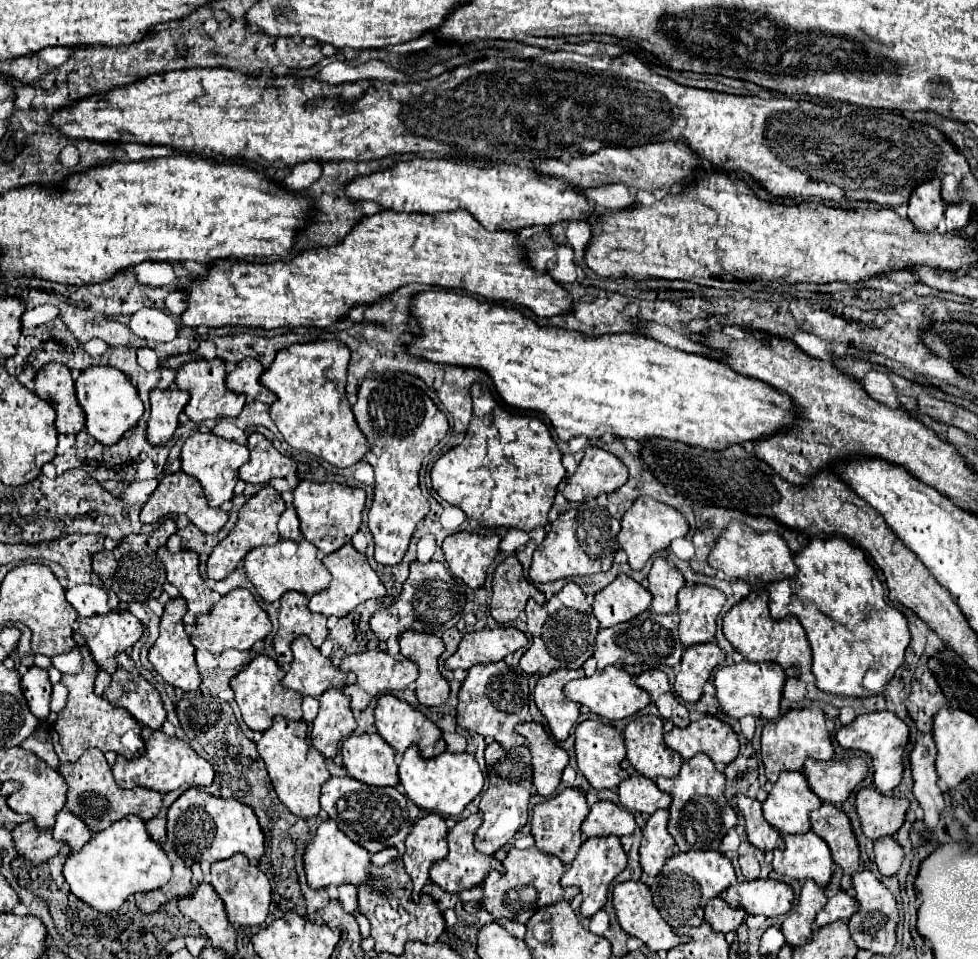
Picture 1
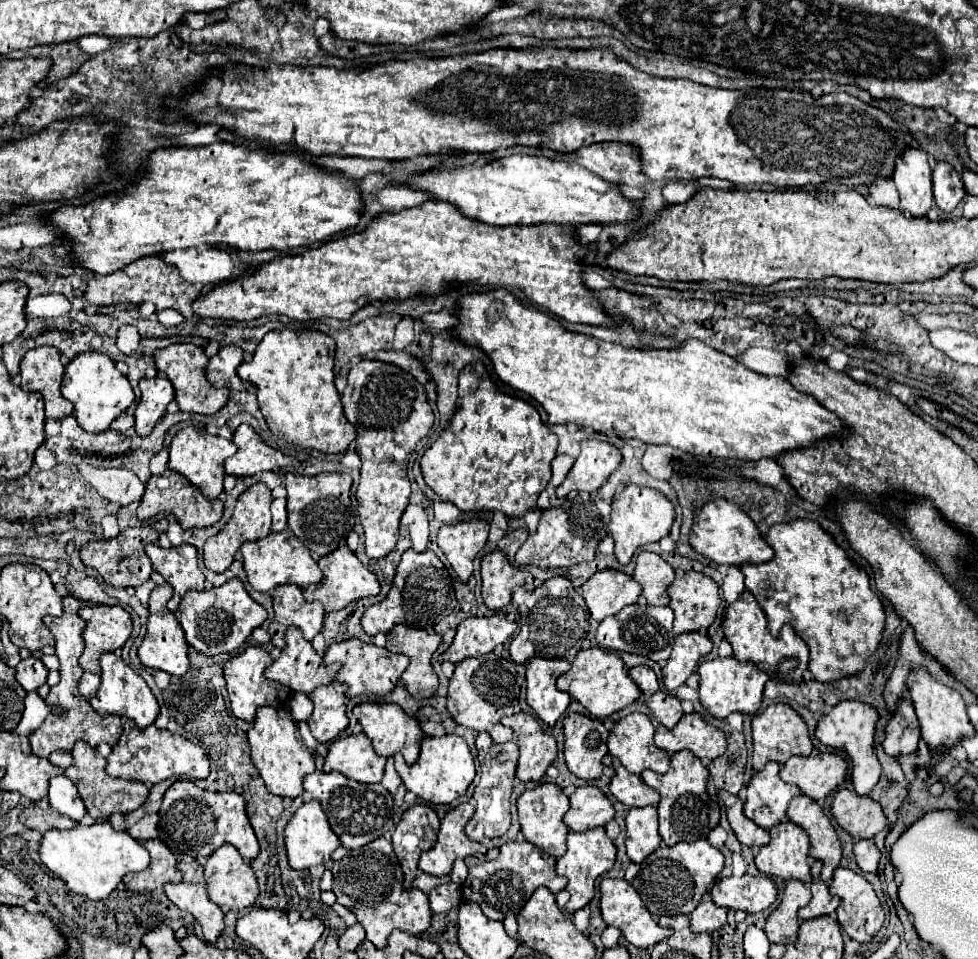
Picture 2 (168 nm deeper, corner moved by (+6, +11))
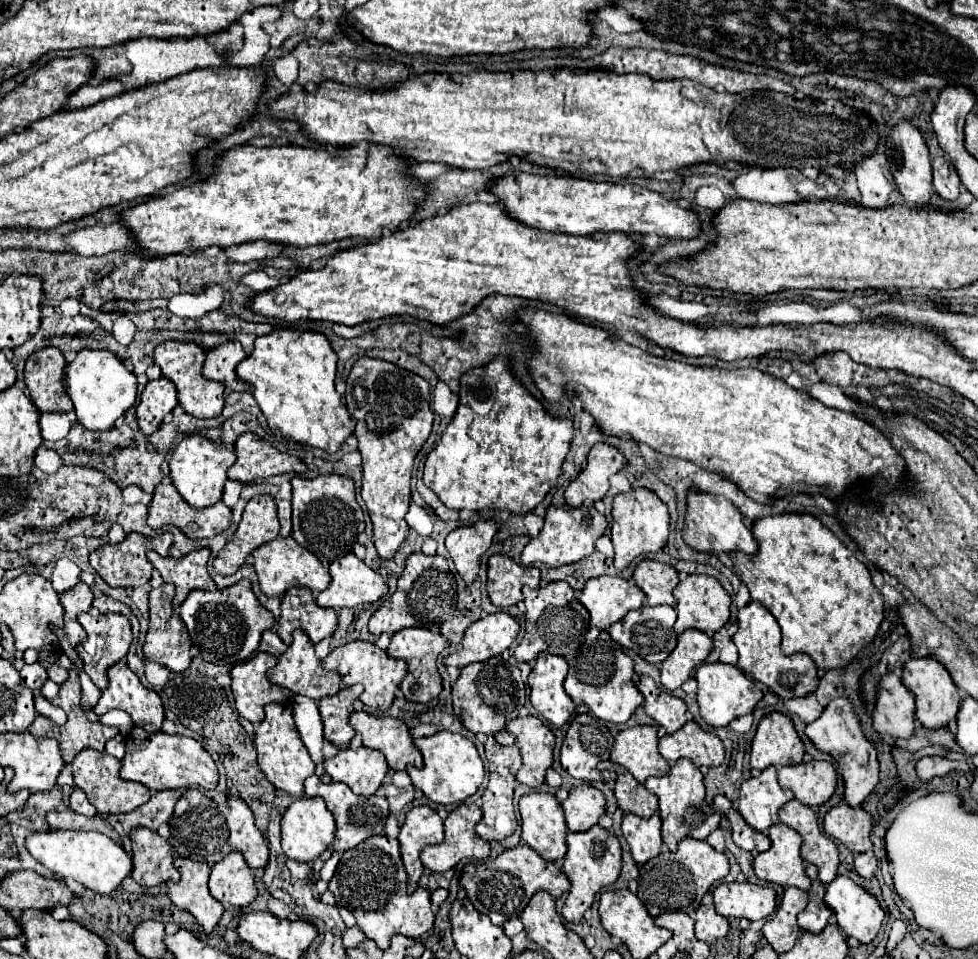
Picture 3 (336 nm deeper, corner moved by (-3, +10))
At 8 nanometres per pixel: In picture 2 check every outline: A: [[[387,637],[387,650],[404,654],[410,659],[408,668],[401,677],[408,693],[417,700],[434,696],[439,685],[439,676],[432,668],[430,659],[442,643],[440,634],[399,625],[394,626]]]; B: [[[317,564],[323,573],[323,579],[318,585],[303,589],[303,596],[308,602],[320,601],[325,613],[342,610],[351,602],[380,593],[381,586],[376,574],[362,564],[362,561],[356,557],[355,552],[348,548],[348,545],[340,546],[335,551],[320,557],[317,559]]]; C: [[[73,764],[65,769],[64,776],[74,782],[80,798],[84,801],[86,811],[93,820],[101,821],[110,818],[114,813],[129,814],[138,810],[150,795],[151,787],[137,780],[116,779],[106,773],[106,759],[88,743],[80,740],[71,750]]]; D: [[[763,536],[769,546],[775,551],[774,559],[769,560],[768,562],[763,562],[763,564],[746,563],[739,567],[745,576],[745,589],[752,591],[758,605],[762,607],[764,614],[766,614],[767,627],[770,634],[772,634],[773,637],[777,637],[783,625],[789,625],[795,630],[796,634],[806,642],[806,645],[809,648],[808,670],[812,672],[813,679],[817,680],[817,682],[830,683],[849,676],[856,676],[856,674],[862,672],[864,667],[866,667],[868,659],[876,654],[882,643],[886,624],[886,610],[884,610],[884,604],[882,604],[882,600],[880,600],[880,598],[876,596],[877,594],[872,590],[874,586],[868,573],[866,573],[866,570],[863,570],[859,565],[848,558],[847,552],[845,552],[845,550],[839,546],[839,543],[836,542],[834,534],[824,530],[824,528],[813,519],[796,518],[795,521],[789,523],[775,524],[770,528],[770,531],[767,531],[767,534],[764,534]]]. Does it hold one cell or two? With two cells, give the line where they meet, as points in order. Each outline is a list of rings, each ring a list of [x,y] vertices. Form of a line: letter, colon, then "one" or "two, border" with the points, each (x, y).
A: one
B: one
C: one
D: one

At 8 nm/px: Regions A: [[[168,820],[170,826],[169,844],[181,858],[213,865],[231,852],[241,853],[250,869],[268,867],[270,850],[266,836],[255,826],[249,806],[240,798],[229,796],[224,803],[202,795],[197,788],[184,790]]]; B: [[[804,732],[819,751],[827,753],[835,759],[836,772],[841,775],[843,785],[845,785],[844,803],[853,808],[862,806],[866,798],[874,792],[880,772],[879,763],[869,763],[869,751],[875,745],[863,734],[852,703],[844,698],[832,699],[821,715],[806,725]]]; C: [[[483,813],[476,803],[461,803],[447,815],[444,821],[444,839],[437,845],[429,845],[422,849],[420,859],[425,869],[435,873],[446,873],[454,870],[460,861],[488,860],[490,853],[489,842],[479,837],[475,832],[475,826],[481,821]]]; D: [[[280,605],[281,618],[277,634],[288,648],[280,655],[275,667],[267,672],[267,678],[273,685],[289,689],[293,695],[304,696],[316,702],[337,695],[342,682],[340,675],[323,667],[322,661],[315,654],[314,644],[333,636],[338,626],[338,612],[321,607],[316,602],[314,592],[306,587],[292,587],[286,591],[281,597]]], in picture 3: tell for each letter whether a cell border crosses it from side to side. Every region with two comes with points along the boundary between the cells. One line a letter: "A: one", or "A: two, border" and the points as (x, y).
A: one
B: one
C: one
D: two, border (314, 643), (300, 628), (297, 628), (291, 634), (290, 645)

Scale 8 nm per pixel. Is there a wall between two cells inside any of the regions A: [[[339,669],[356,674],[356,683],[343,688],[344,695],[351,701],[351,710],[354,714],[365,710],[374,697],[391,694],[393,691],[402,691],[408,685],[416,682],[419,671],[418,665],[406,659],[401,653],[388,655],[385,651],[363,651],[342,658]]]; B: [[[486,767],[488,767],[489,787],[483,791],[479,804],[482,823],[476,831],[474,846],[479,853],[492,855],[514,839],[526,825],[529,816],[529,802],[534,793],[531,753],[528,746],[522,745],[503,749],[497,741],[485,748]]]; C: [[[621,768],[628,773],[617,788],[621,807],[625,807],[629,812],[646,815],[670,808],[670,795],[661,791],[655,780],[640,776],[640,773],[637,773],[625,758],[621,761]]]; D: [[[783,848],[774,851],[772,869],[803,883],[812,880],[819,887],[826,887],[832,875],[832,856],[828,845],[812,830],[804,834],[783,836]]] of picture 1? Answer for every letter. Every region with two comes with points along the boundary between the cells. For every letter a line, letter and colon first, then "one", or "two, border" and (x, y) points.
A: one
B: one
C: one
D: one

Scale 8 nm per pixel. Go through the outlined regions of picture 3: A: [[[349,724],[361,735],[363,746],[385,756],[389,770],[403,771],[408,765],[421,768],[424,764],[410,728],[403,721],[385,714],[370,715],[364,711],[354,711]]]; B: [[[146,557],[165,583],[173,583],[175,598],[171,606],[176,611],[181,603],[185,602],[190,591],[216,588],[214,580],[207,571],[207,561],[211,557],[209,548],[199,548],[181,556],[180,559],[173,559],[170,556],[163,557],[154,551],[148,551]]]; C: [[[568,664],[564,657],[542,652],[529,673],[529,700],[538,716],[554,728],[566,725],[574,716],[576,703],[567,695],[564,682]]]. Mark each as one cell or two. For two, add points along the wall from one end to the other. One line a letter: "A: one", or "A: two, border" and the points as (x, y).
A: one
B: one
C: one

